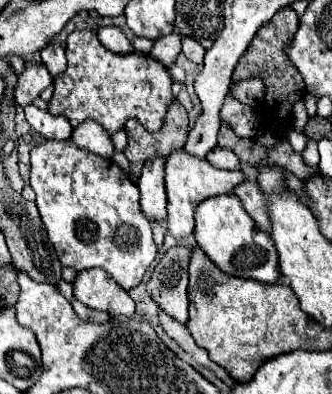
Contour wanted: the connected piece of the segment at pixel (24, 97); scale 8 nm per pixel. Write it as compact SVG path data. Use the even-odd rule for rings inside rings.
M24 61L24 71L18 75L18 85L16 85L16 103L20 107L32 103L42 89L52 85L52 75L48 75L48 69L44 63L36 61Z

